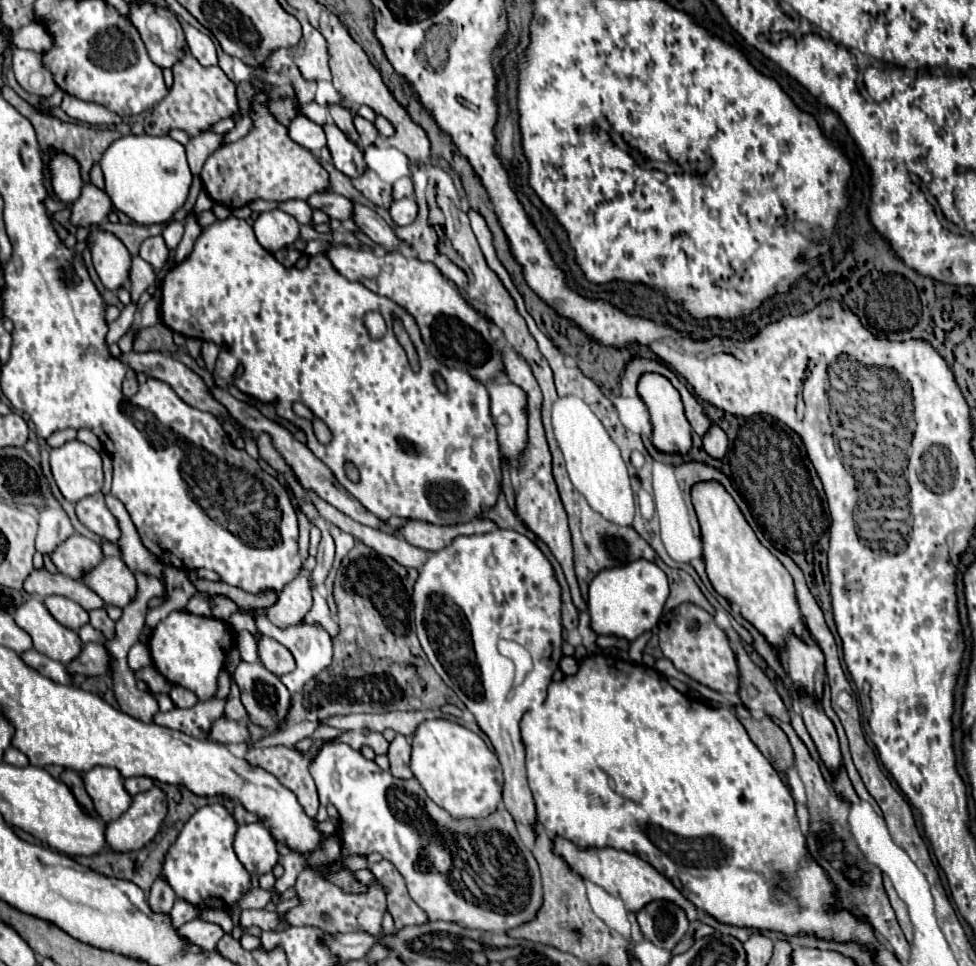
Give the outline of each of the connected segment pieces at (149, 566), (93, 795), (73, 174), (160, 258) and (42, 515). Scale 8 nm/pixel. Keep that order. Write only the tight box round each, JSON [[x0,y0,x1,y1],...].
[[104,493,158,577],[82,767,132,823],[48,151,82,205],[140,235,168,269],[36,505,74,553]]

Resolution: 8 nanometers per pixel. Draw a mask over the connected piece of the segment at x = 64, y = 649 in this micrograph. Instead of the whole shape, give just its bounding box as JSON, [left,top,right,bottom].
[14,595,82,663]

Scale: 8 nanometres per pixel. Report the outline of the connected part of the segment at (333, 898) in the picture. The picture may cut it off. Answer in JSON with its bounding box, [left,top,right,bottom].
[240,857,386,933]

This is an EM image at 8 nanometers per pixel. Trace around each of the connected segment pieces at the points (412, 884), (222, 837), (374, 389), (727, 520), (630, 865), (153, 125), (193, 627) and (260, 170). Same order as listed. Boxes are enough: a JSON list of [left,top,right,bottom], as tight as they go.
[[310,741,542,931],[160,803,252,911],[160,217,502,525],[692,481,808,661],[552,837,698,923],[144,49,236,135],[148,611,236,701],[200,93,328,209]]

